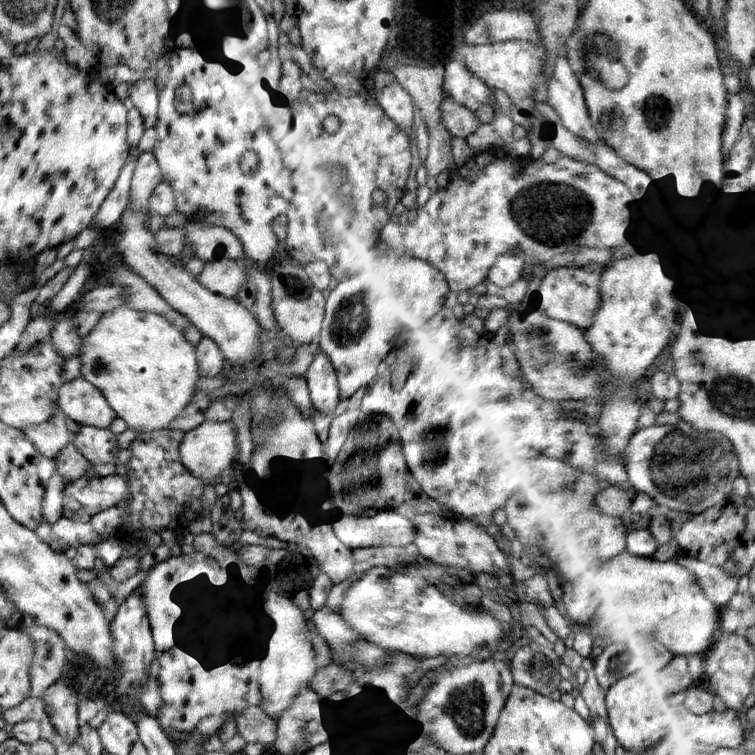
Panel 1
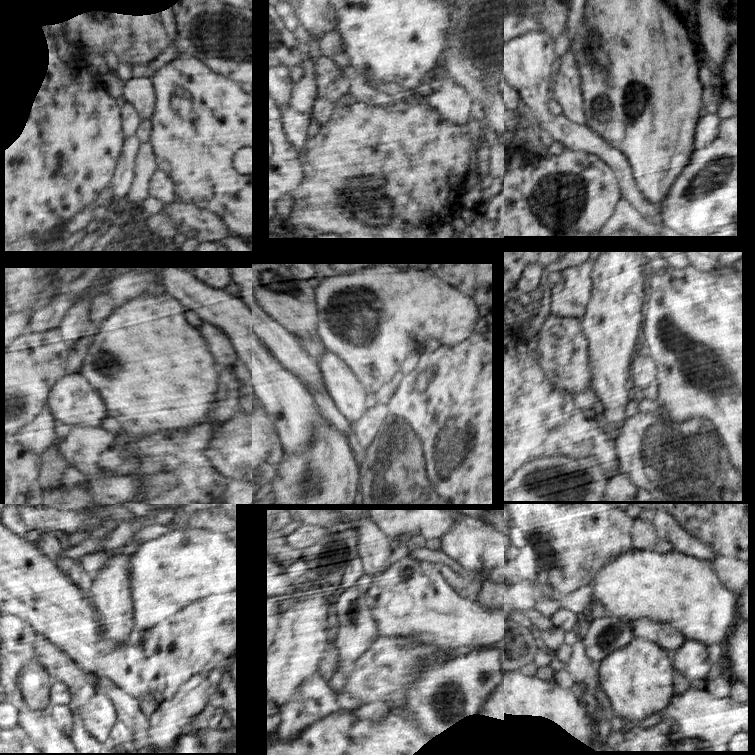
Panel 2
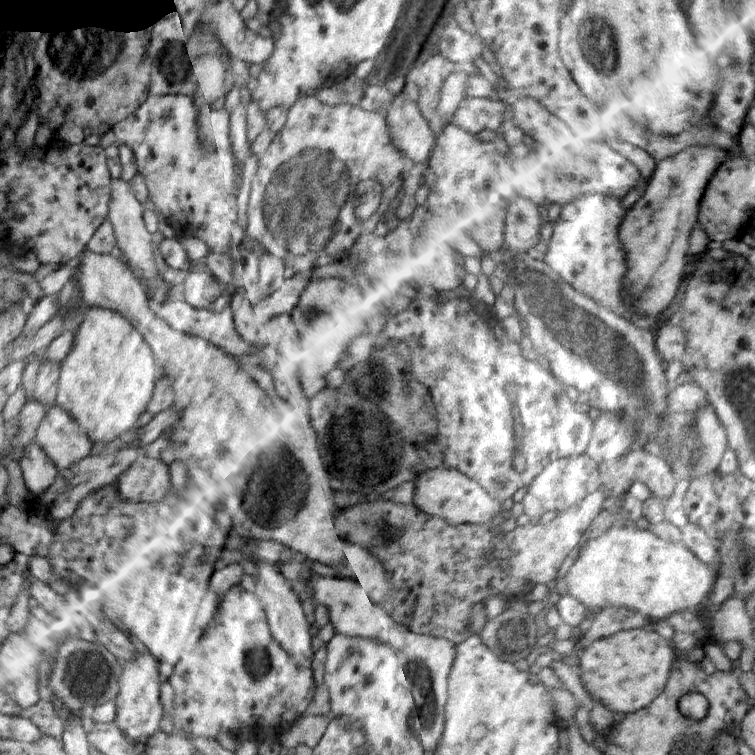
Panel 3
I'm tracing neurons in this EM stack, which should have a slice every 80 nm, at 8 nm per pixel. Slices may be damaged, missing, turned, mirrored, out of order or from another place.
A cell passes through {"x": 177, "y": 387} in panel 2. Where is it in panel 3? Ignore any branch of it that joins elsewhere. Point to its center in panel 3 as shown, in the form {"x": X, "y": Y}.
{"x": 106, "y": 372}

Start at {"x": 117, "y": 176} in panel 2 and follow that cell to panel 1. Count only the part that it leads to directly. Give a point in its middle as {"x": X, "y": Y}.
{"x": 112, "y": 210}

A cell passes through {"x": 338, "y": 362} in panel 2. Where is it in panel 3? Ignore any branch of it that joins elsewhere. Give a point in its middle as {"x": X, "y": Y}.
{"x": 279, "y": 336}

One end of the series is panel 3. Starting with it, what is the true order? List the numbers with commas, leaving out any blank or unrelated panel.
3, 1, 2

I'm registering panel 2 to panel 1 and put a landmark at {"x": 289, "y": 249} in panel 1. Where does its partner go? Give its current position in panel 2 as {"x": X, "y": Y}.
{"x": 288, "y": 222}

